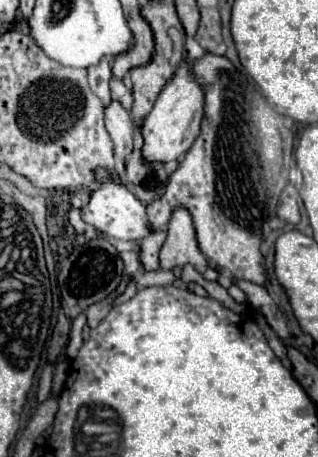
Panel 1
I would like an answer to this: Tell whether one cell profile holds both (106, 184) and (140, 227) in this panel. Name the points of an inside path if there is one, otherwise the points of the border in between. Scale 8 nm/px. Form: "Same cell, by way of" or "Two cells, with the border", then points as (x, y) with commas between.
Same cell, by way of (120, 205)

